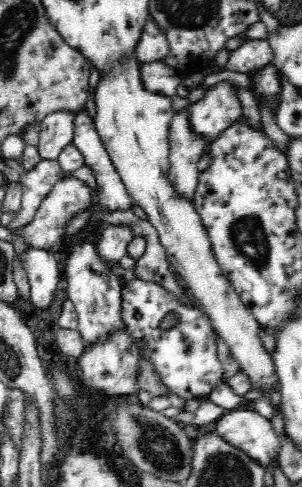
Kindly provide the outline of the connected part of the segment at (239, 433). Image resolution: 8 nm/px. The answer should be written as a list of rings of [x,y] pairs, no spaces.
[[[231,409],[226,415],[221,415],[213,424],[213,431],[228,441],[231,445],[242,449],[249,457],[256,459],[261,465],[275,464],[277,466],[277,455],[284,450],[279,445],[277,432],[274,430],[270,419],[259,415],[251,409]]]

